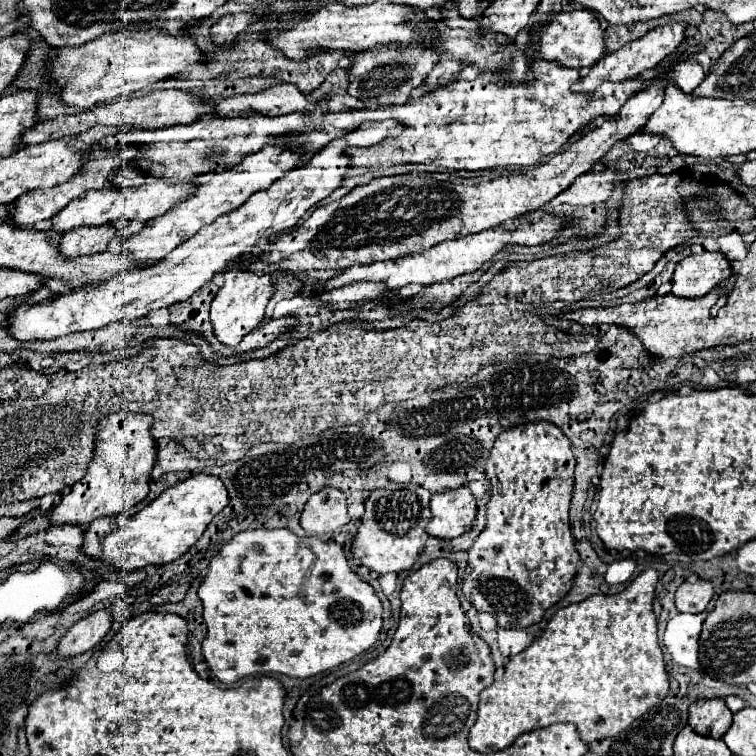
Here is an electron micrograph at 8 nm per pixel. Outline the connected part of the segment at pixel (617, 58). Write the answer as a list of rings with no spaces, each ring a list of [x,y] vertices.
[[[670,23],[670,25],[662,25],[662,27],[656,27],[656,29],[648,31],[644,37],[640,37],[640,39],[636,39],[632,43],[626,43],[622,49],[618,49],[618,51],[606,55],[604,59],[600,59],[594,67],[590,67],[588,75],[582,77],[572,87],[572,91],[590,93],[596,87],[600,87],[604,81],[614,81],[616,83],[616,81],[624,81],[624,79],[636,79],[646,69],[656,67],[664,57],[676,53],[676,47],[684,41],[684,31],[686,31],[686,23]]]

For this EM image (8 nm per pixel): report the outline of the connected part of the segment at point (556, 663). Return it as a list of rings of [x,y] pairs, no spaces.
[[[646,569],[622,595],[592,595],[582,603],[558,609],[544,633],[522,653],[512,657],[504,667],[504,675],[482,691],[478,719],[468,735],[470,749],[478,753],[500,751],[506,749],[518,735],[552,723],[576,723],[582,741],[590,745],[618,735],[630,727],[634,719],[660,703],[668,693],[668,675],[664,655],[658,645],[656,615],[652,611],[656,583],[656,569]]]

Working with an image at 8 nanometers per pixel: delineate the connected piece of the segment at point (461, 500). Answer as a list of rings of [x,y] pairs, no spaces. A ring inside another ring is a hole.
[[[468,487],[434,493],[430,501],[432,519],[426,533],[438,539],[454,539],[472,527],[476,517],[476,497]]]

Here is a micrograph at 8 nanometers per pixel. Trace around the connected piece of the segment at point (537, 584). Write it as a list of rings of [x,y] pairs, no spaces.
[[[548,421],[516,425],[500,433],[494,441],[484,473],[490,479],[490,501],[486,527],[468,549],[468,565],[462,579],[464,597],[478,609],[496,617],[498,627],[530,627],[538,623],[546,609],[556,605],[570,589],[578,569],[578,553],[570,531],[568,511],[574,491],[576,459],[568,437]]]

